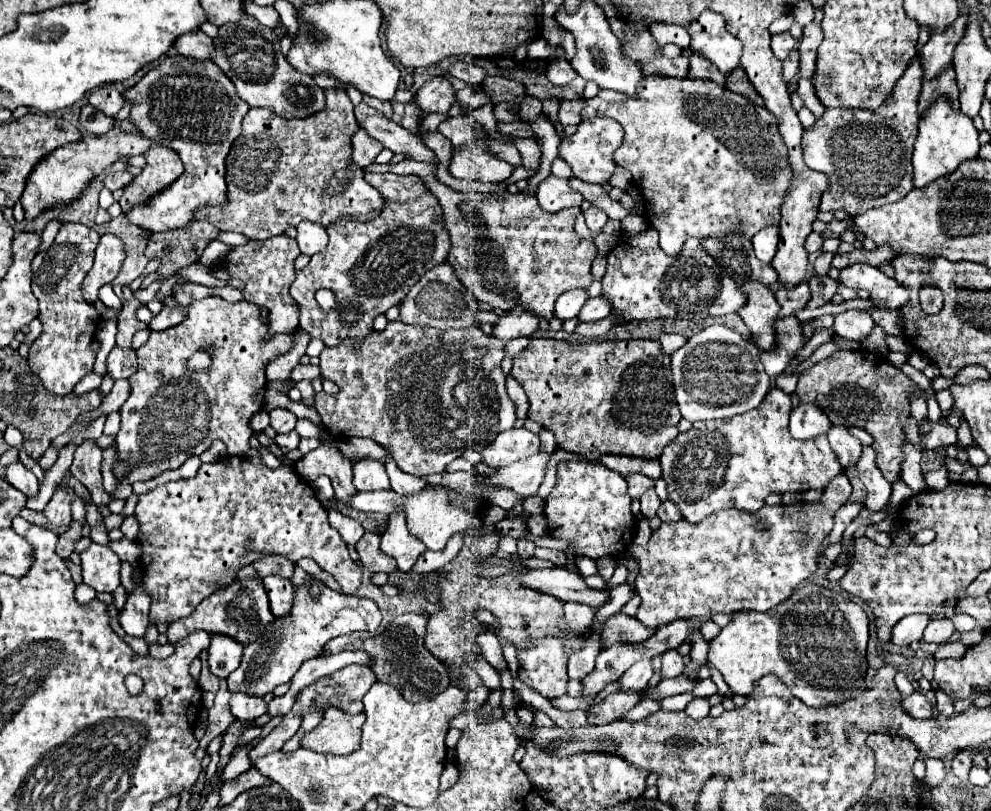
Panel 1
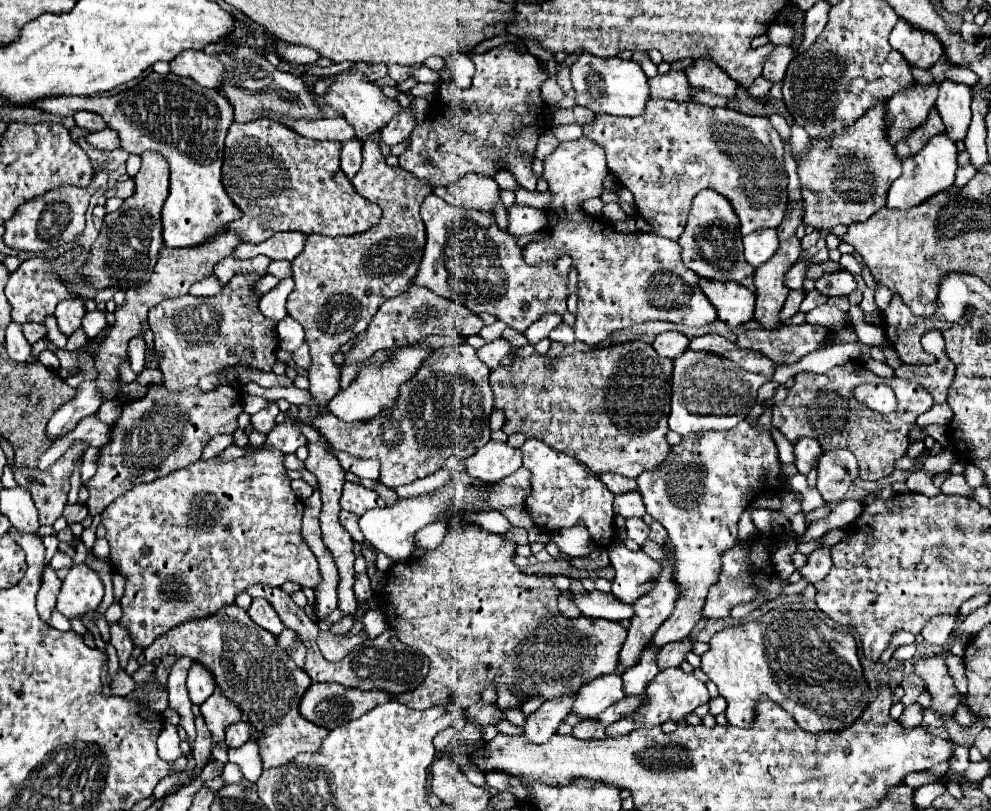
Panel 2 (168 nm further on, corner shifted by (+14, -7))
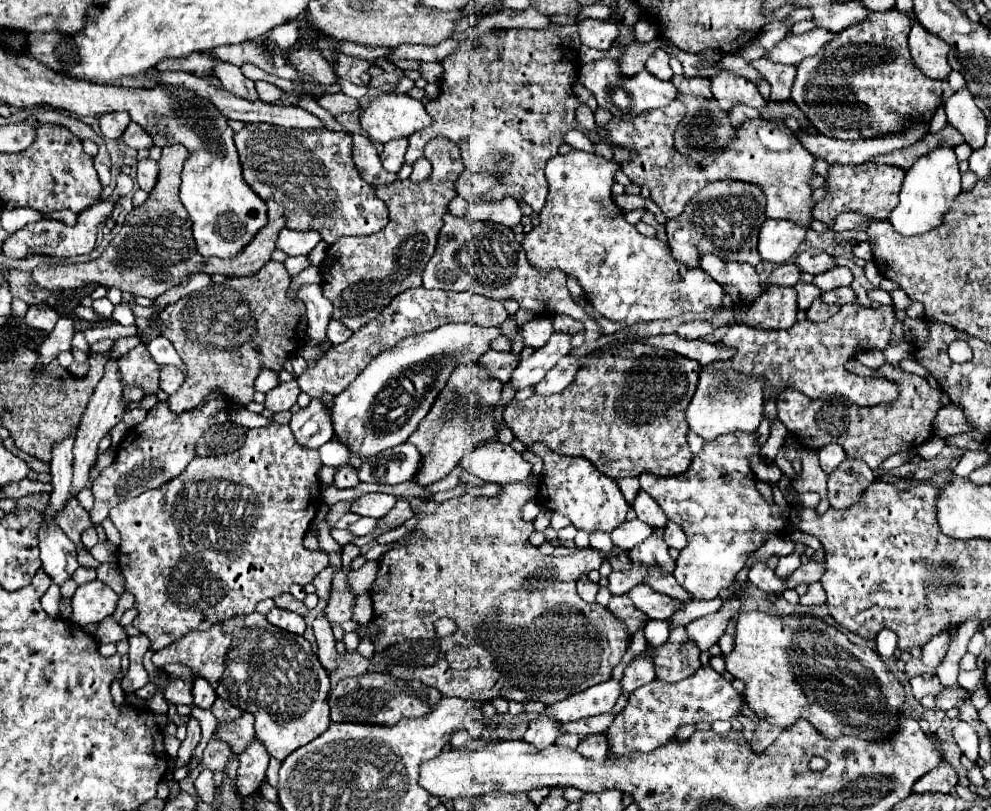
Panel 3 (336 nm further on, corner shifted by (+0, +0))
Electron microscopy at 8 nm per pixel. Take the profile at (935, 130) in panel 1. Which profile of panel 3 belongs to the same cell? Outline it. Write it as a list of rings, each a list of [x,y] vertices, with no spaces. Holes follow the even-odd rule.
[[[939,147],[929,155],[923,155],[905,173],[899,205],[889,215],[889,223],[901,235],[919,235],[937,229],[943,223],[947,209],[951,209],[955,197],[961,193],[961,173],[955,151],[951,147]]]

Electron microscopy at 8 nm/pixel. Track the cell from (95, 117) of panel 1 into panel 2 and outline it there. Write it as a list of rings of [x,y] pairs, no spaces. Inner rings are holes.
[[[103,128],[101,132],[91,132],[91,134],[85,136],[85,140],[99,150],[115,150],[115,148],[121,146],[117,132],[111,130],[111,128]]]

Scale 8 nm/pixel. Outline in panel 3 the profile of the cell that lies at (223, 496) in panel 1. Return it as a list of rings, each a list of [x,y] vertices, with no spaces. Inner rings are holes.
[[[269,423],[267,427],[261,427],[261,429],[249,429],[245,445],[239,451],[229,453],[229,455],[195,457],[187,465],[187,469],[179,477],[175,477],[175,481],[169,481],[167,485],[161,485],[159,489],[149,489],[149,491],[137,495],[135,499],[119,503],[115,509],[111,509],[109,519],[113,521],[113,525],[121,533],[117,563],[119,563],[119,569],[123,573],[123,577],[125,577],[125,589],[135,597],[135,607],[139,611],[133,625],[151,639],[151,649],[153,651],[165,649],[167,645],[183,639],[183,635],[187,635],[191,631],[207,631],[207,629],[211,629],[211,625],[223,623],[231,617],[251,615],[251,613],[255,613],[255,607],[257,607],[259,601],[273,599],[275,595],[287,593],[293,583],[307,585],[307,583],[313,581],[313,577],[319,571],[323,571],[327,567],[329,555],[325,551],[313,553],[313,551],[303,547],[303,537],[309,531],[311,521],[313,521],[313,517],[317,515],[317,511],[321,507],[321,483],[317,479],[317,473],[319,473],[321,467],[323,467],[323,463],[319,461],[319,451],[317,449],[303,449],[295,441],[289,425]],[[175,515],[179,515],[179,517],[183,515],[183,519],[179,523],[175,523]]]

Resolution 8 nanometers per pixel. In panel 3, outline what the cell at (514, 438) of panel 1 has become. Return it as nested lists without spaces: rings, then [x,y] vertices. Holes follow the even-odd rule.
[[[499,441],[483,443],[471,449],[463,457],[463,467],[485,483],[497,485],[523,481],[531,475],[531,463],[515,453],[511,445],[503,445]]]

